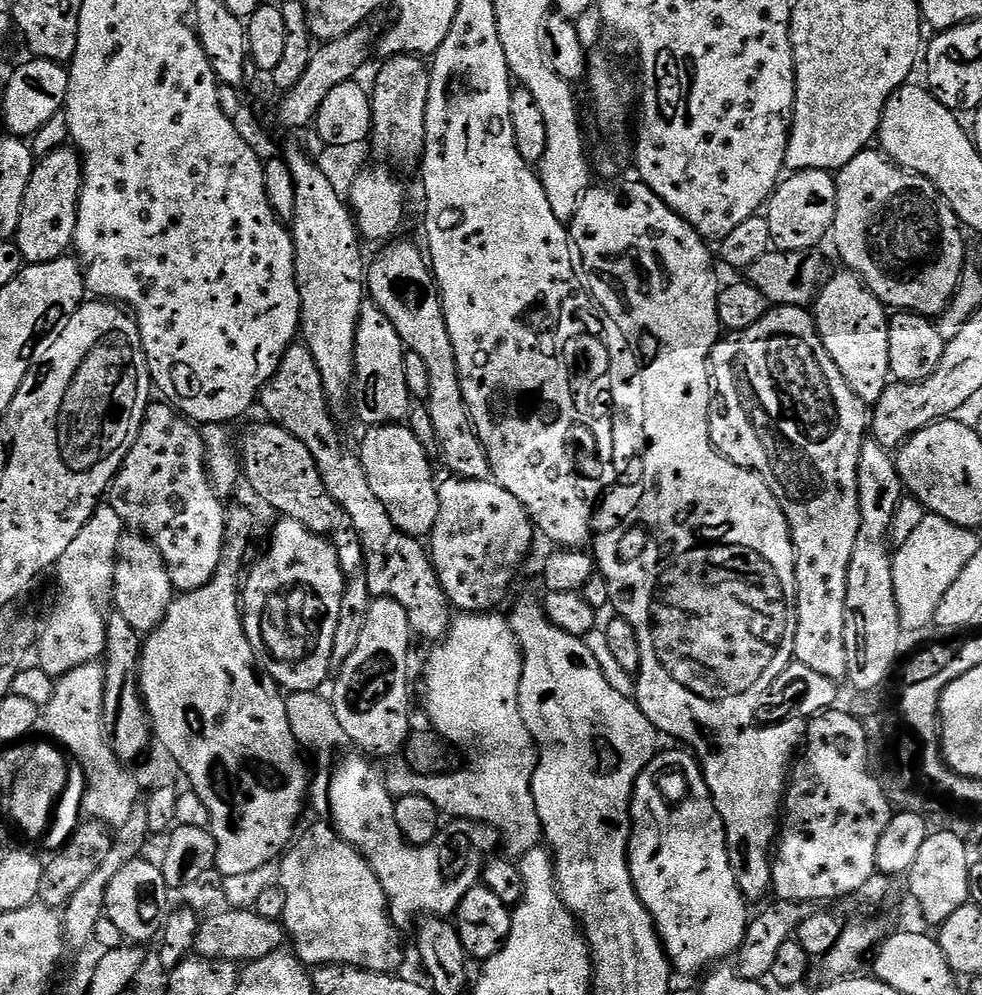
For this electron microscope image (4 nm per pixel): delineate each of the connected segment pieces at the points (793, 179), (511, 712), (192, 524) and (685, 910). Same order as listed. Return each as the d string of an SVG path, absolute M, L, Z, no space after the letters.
M802 170L785 175L776 186L776 191L766 205L766 215L770 226L772 248L777 252L807 252L815 249L823 236L827 237L832 230L836 217L836 178L831 172L822 170Z
M499 611L460 614L448 626L448 634L435 645L428 660L428 720L445 741L455 736L477 736L488 748L500 748L515 736L527 737L528 731L518 710L518 686L522 678L524 654L508 625L508 616Z
M149 403L136 440L126 454L118 474L112 479L106 500L131 531L148 537L154 546L158 546L168 566L173 589L183 594L211 582L222 562L226 504L217 496L208 480L208 462L204 459L204 440L200 437L200 428L187 416L177 412L171 403L159 403Z
M688 750L664 751L657 751L656 757L645 766L632 788L628 869L634 890L638 898L642 898L642 906L646 906L650 918L656 923L656 933L664 943L668 963L677 973L703 973L717 962L727 961L724 959L728 955L731 957L740 951L750 921L750 904L740 893L734 878L724 823L704 781L699 760Z

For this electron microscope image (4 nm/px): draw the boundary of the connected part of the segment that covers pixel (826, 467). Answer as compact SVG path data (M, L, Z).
M772 306L754 326L741 332L725 335L712 347L710 357L710 375L714 385L714 407L708 417L712 444L727 460L738 466L757 472L770 486L774 498L782 506L788 519L788 529L792 531L792 541L796 551L796 637L794 638L795 663L806 666L822 678L840 682L847 677L846 670L846 578L850 570L850 558L854 554L854 542L860 529L860 495L858 494L858 454L862 450L866 433L870 428L869 409L860 401L858 394L846 386L846 378L834 366L834 358L826 354L826 346L816 329L813 313L808 308L789 308Z

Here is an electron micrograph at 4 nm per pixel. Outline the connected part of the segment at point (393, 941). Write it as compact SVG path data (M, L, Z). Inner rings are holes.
M331 823L312 824L302 832L278 864L278 884L286 896L282 923L296 959L305 966L349 964L355 968L368 968L371 972L399 973L404 948L396 933L399 932L397 925L392 923L382 882L378 882L372 867L340 837Z

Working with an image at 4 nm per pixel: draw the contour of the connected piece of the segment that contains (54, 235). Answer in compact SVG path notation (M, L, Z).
M75 147L59 148L49 156L41 156L35 161L32 177L26 186L26 198L22 202L22 214L14 237L25 265L56 260L73 247L83 181L82 161Z

